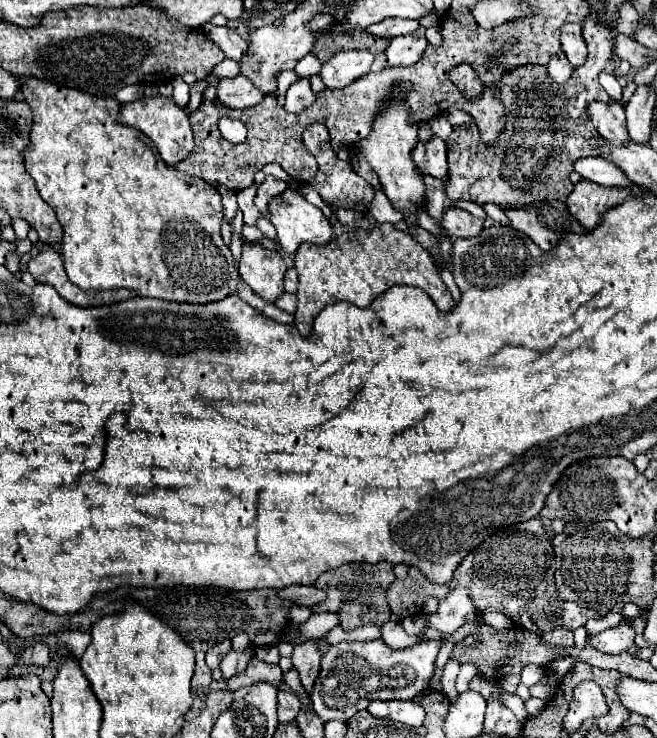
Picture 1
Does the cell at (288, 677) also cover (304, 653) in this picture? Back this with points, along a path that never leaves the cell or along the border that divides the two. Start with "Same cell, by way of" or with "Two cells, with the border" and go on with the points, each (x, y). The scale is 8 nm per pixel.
Two cells, with the border (292, 667), (295, 667), (295, 670), (297, 670), (297, 672), (299, 673), (301, 684), (303, 685), (303, 688), (305, 688), (305, 690), (309, 693)

